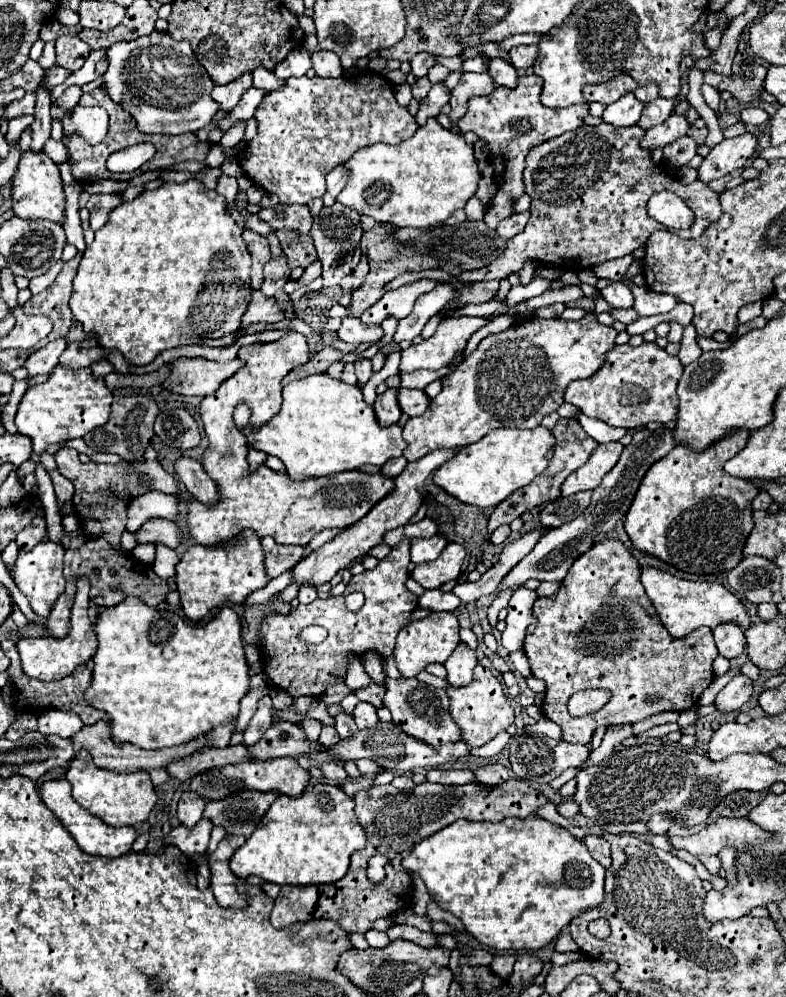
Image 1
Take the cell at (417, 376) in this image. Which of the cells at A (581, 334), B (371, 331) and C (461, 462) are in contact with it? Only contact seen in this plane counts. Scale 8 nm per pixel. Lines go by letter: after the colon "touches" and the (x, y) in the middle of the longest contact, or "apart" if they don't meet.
A: touches (449, 372)
B: apart
C: apart

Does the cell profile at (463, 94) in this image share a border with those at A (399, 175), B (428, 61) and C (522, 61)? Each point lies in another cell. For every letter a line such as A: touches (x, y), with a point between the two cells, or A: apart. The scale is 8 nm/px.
A: touches (456, 132)
B: apart
C: apart

